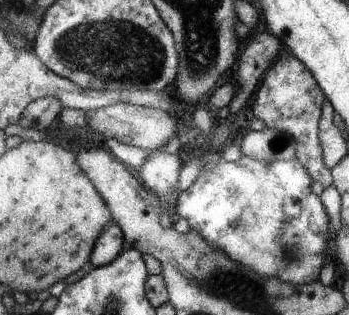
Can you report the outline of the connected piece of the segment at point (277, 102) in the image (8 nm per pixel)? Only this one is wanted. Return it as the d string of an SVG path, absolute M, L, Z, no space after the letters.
M283 50L275 59L269 70L265 71L263 80L255 92L253 114L254 116L265 122L265 126L273 130L280 130L287 132L289 136L293 137L296 144L295 159L300 159L301 164L305 166L305 170L309 172L309 176L315 182L320 182L323 188L328 188L333 184L330 169L325 166L323 160L323 150L321 150L321 143L319 142L319 122L321 120L321 112L323 112L323 100L326 96L323 94L321 88L317 84L313 75L307 70L307 67L288 50Z

